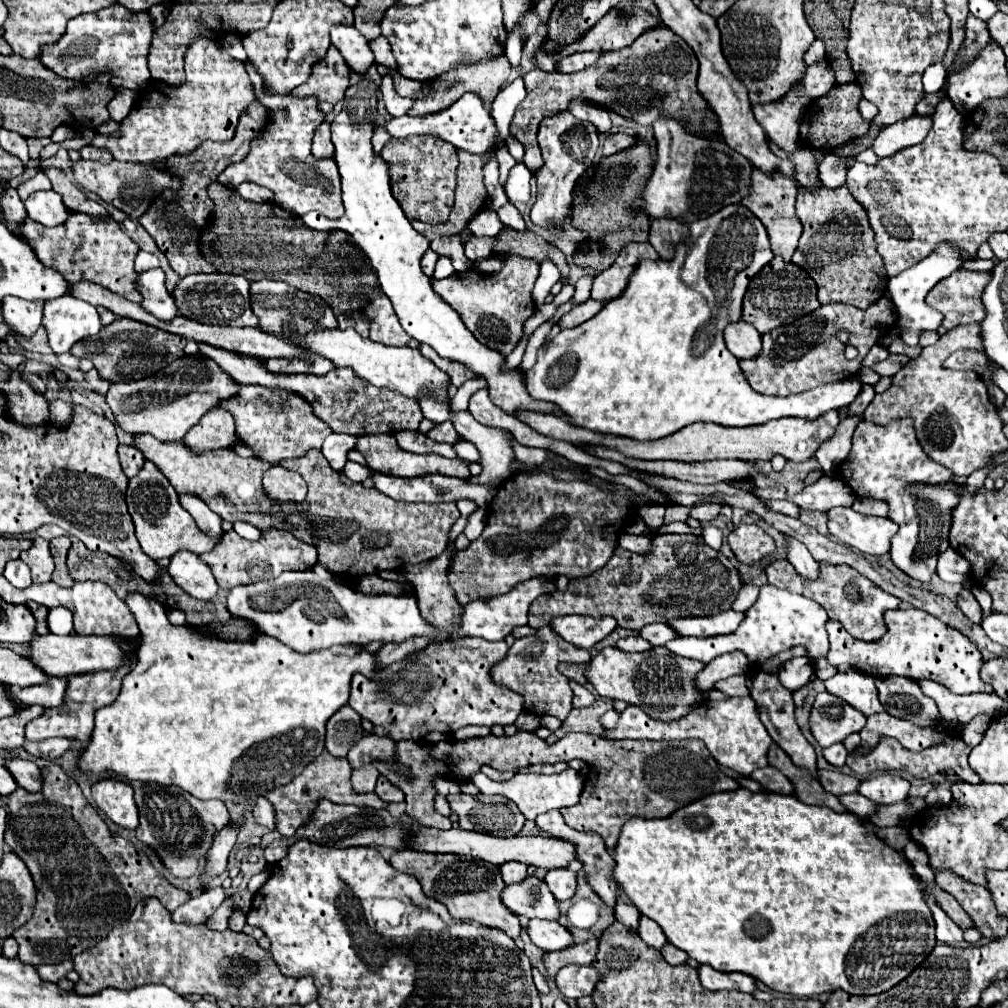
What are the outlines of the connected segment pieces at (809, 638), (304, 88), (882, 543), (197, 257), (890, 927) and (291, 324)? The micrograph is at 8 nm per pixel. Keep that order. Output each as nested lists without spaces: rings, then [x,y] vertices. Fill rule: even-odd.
[[[762,585],[760,595],[756,603],[746,611],[746,619],[738,627],[738,631],[730,635],[718,635],[718,637],[682,637],[666,643],[666,649],[672,651],[674,655],[686,657],[686,659],[696,659],[702,663],[710,663],[720,653],[732,653],[732,651],[742,651],[748,661],[752,661],[752,669],[760,671],[762,665],[776,657],[780,651],[792,649],[796,645],[802,645],[806,649],[806,657],[816,661],[820,657],[826,657],[824,651],[828,649],[828,633],[824,629],[828,621],[828,613],[822,605],[818,605],[812,599],[806,599],[802,595],[772,587],[772,585]]]
[[[332,45],[326,53],[326,57],[318,63],[314,63],[312,73],[306,83],[294,89],[296,99],[306,99],[306,97],[316,97],[320,103],[328,101],[336,105],[338,101],[344,99],[344,91],[348,87],[348,65],[342,59],[342,53]]]
[[[834,507],[828,511],[828,531],[864,555],[884,555],[890,551],[890,539],[896,535],[898,525],[888,517],[862,515],[850,507]]]
[[[254,101],[242,113],[240,123],[236,127],[236,135],[228,143],[202,143],[202,147],[198,147],[198,151],[194,151],[194,155],[188,155],[186,159],[178,157],[178,159],[170,159],[166,163],[156,163],[158,167],[164,167],[172,173],[182,173],[184,185],[182,185],[182,191],[178,191],[178,195],[168,191],[166,195],[158,197],[152,203],[150,211],[146,211],[146,215],[140,217],[140,225],[154,237],[160,251],[168,257],[170,267],[180,277],[186,277],[186,275],[192,275],[192,273],[212,273],[212,271],[216,271],[210,263],[206,263],[202,259],[200,251],[198,251],[200,229],[206,227],[206,223],[210,219],[210,213],[212,213],[212,203],[208,199],[206,187],[208,187],[210,181],[216,179],[216,175],[220,171],[224,171],[224,167],[228,167],[230,163],[238,163],[248,155],[250,143],[254,139],[258,139],[258,135],[268,127],[268,123],[270,123],[270,109],[262,107],[262,103]],[[172,201],[174,201],[174,207],[170,205]]]
[[[748,789],[728,791],[728,793],[712,793],[706,795],[664,819],[646,819],[632,817],[622,827],[618,845],[614,849],[614,871],[612,879],[616,885],[630,897],[632,905],[652,921],[656,921],[668,941],[678,949],[686,951],[688,957],[698,963],[712,965],[718,971],[740,971],[752,975],[758,981],[764,981],[770,989],[780,993],[792,993],[798,997],[814,997],[824,991],[844,989],[850,995],[876,995],[888,991],[896,983],[900,983],[926,955],[934,949],[934,921],[926,901],[922,899],[920,881],[914,877],[912,867],[906,857],[890,849],[884,841],[880,841],[872,831],[868,831],[854,813],[836,813],[830,807],[806,805],[794,795],[778,795],[778,793],[752,793]]]
[[[254,281],[250,285],[250,303],[252,311],[258,317],[258,327],[266,333],[290,337],[290,335],[306,335],[316,329],[336,329],[338,321],[332,313],[332,309],[324,303],[322,297],[298,291],[282,281]]]

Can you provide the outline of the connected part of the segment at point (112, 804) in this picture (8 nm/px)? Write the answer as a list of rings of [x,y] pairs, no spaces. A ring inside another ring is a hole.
[[[102,779],[92,785],[92,797],[98,809],[118,827],[130,831],[138,827],[138,807],[134,803],[134,791],[128,783]]]

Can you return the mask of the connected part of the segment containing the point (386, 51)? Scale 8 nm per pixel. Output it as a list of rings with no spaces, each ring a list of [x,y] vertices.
[[[382,35],[370,43],[370,49],[372,49],[378,65],[386,65],[386,67],[390,67],[390,69],[396,69],[394,55],[392,55],[392,51],[390,51],[390,45],[386,43],[386,39],[382,39]]]

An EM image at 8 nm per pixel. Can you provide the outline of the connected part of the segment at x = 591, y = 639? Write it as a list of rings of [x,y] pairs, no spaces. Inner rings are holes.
[[[564,615],[550,623],[558,635],[578,647],[590,649],[604,637],[608,637],[616,627],[614,617],[588,617],[588,615]]]

